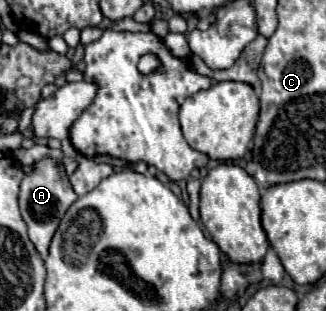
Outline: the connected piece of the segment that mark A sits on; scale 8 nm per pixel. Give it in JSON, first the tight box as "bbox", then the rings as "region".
{"bbox":[20,159,78,259],"region":[[[42,159],[40,163],[34,165],[32,173],[26,173],[22,185],[20,185],[20,213],[24,221],[28,223],[28,237],[46,259],[48,247],[50,247],[50,237],[54,237],[54,229],[58,229],[58,221],[62,219],[62,213],[78,199],[78,195],[72,191],[72,185],[66,177],[66,171],[56,165],[52,159]]]}

